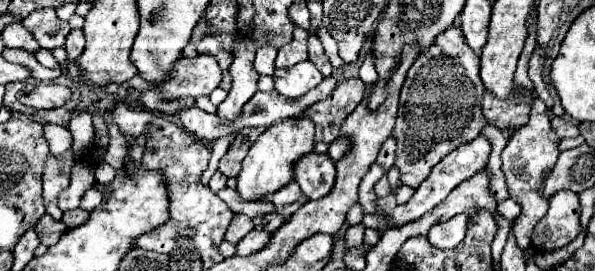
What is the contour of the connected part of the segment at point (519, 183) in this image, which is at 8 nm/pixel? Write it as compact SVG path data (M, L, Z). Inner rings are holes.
M541 99L533 101L531 107L531 117L529 123L523 125L507 143L507 147L501 153L503 157L503 173L507 177L507 187L509 187L509 197L521 205L521 215L515 221L513 233L517 237L517 243L521 249L531 247L531 231L541 221L541 217L547 213L549 205L547 199L541 195L545 177L547 173L555 167L555 161L559 157L559 137L551 129L549 123L549 111Z

